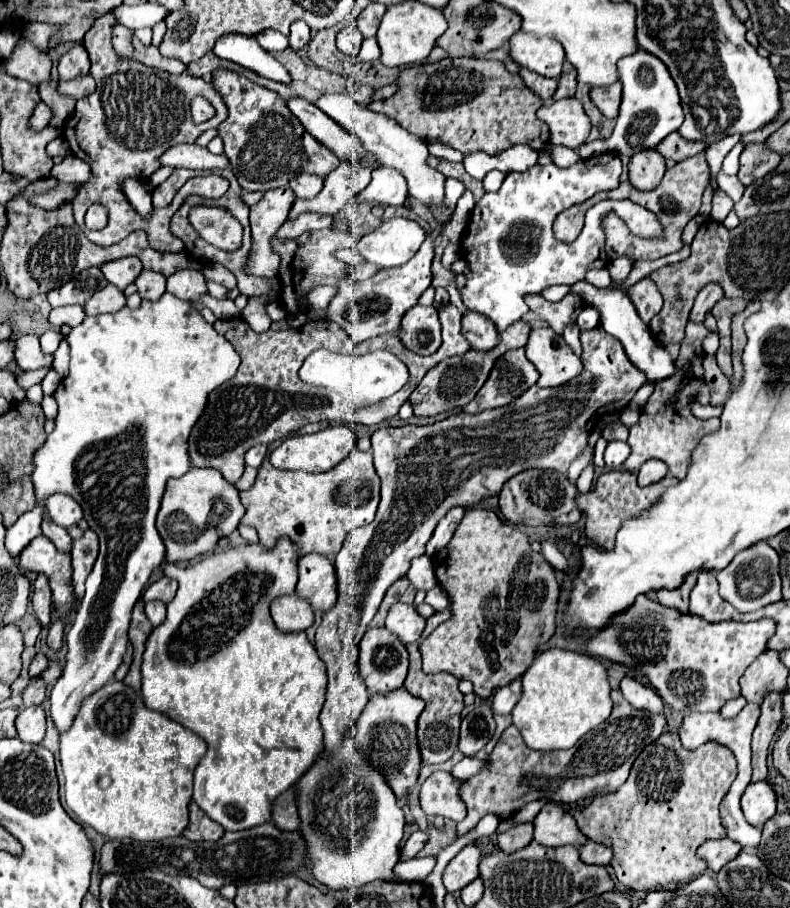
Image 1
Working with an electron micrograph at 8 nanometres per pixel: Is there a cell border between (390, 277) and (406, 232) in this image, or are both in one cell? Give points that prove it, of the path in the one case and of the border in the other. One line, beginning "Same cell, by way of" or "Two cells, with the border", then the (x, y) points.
Two cells, with the border (381, 268), (403, 266), (406, 262), (409, 262), (418, 253), (419, 247), (422, 246), (427, 237)

